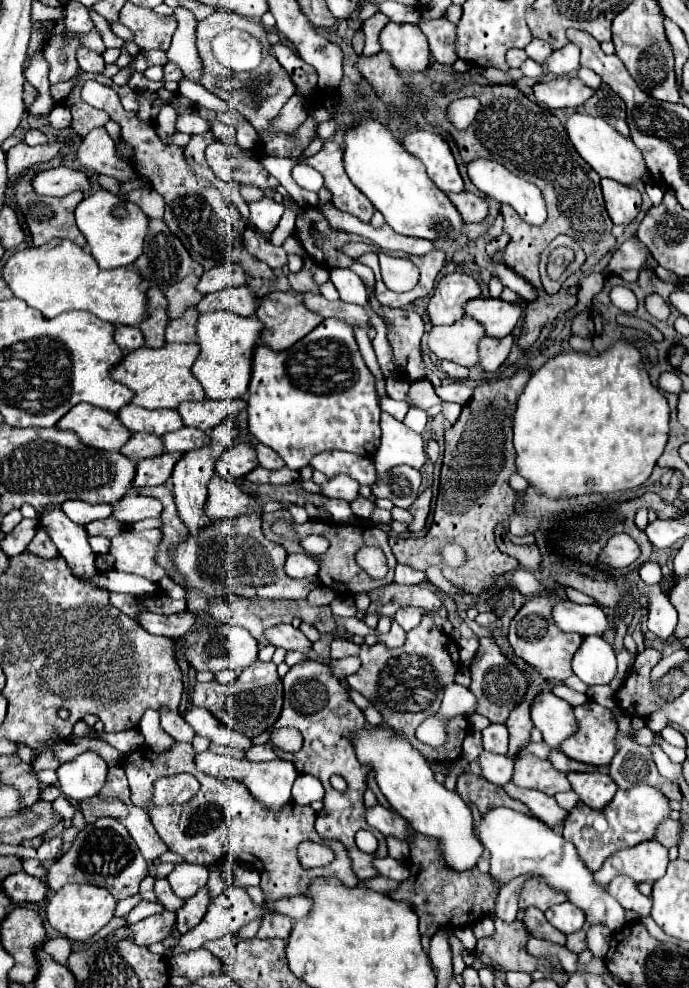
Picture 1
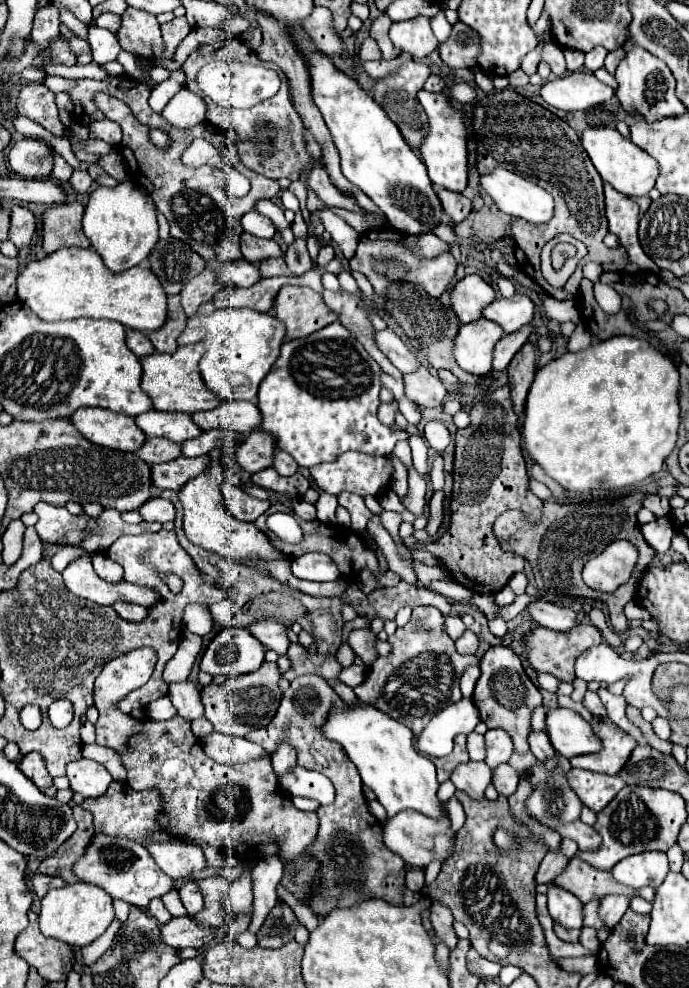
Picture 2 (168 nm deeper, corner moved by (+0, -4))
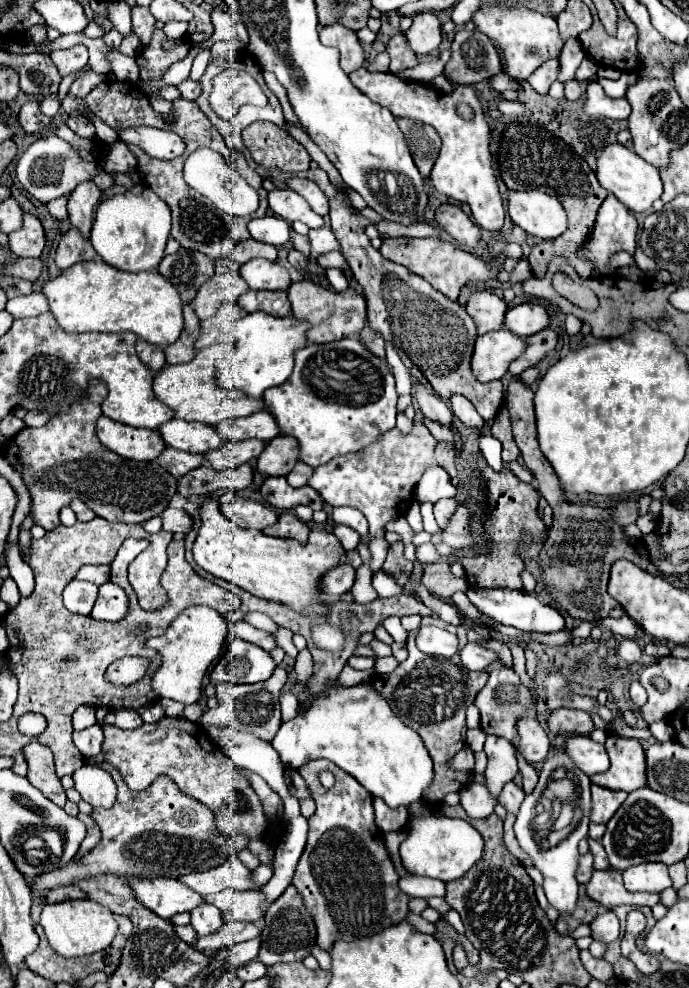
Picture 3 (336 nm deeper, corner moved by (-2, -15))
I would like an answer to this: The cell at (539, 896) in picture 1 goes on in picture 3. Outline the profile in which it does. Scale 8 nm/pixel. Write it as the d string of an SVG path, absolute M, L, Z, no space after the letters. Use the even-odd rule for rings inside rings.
M594 870L592 880L586 884L586 892L604 908L612 908L618 904L654 906L660 902L658 892L628 892L618 870Z

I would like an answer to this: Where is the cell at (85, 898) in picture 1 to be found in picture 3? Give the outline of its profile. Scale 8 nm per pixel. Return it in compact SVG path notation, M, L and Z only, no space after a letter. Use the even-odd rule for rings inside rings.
M72 900L72 902L58 902L58 904L44 904L40 924L46 932L46 938L54 952L58 952L64 958L78 958L88 956L94 952L100 952L108 948L116 936L118 924L114 920L114 914L94 902L94 900Z

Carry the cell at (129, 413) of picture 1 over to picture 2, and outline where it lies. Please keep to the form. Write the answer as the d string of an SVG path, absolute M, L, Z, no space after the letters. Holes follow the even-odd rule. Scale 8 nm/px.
M152 409L134 417L134 421L148 437L164 437L174 443L194 439L202 433L186 413L164 413Z

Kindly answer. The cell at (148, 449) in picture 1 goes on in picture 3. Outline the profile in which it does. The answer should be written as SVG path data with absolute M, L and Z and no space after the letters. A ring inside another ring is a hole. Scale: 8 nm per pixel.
M166 448L160 456L158 456L158 462L162 468L166 468L168 472L172 472L176 478L188 474L190 470L206 464L208 460L204 460L202 454L188 454L188 452L180 452L176 448Z

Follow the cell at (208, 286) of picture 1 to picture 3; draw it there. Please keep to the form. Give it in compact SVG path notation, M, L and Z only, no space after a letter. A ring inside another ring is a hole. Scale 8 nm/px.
M254 258L240 266L240 274L252 290L288 290L292 284L288 268L264 258Z

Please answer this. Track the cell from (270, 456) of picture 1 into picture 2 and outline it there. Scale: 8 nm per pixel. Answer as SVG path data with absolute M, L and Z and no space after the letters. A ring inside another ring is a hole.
M276 451L274 453L274 465L272 467L280 475L294 475L298 471L298 465L294 463L294 459L286 451Z

